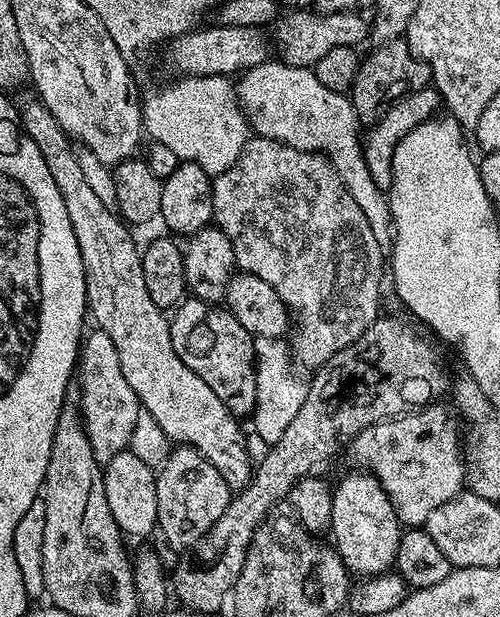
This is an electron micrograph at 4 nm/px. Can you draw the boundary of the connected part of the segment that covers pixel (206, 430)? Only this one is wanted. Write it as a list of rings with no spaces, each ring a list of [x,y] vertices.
[[[32,98],[21,108],[21,127],[33,138],[37,150],[41,150],[41,158],[45,158],[49,174],[53,174],[61,198],[65,198],[65,211],[69,213],[85,270],[88,313],[96,327],[105,330],[112,339],[125,380],[137,394],[140,405],[161,426],[169,440],[179,446],[195,448],[219,471],[231,489],[243,489],[252,478],[253,460],[251,462],[247,453],[247,440],[239,429],[240,421],[227,409],[225,402],[177,358],[170,321],[146,289],[142,253],[129,232],[130,227],[112,208],[97,199],[97,193],[88,186],[85,173],[77,163],[70,137],[42,100]]]

